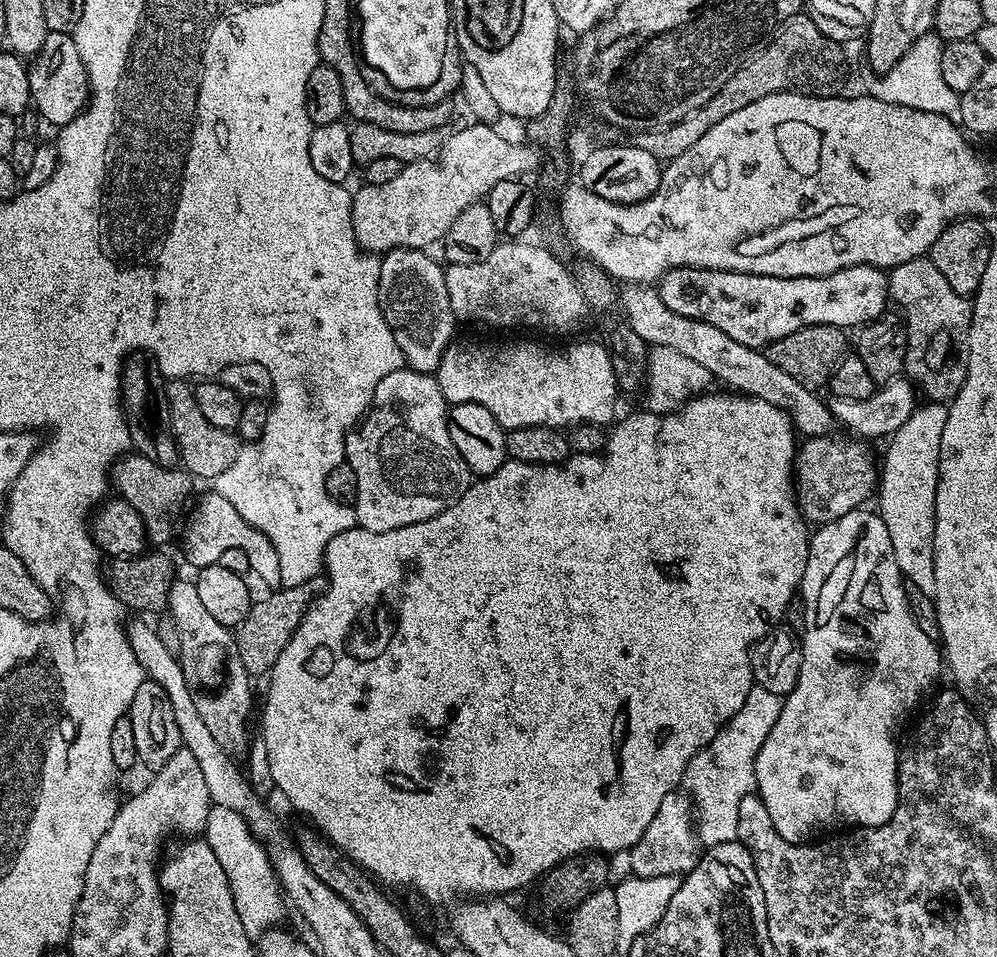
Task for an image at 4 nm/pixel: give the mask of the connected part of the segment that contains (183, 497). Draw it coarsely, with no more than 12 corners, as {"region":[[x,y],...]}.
{"region":[[139,454],[114,465],[119,499],[156,546],[177,535],[193,477]]}

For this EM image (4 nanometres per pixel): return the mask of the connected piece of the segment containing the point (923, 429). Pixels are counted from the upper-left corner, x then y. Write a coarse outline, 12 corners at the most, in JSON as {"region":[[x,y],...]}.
{"region":[[948,404],[887,437],[878,514],[908,584],[934,597],[938,458]]}

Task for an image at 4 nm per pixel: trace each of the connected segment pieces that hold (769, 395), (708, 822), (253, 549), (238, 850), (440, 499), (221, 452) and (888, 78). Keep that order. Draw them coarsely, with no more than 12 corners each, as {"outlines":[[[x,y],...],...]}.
{"outlines":[[[647,284],[621,287],[634,334],[778,406],[803,437],[834,432],[813,389],[761,349],[674,314]],[[754,686],[684,771],[698,840],[736,840],[738,805],[784,701]],[[210,490],[185,521],[182,550],[199,570],[245,551],[252,604],[283,587],[278,552]],[[213,804],[214,850],[246,934],[286,909],[267,850],[242,814]],[[386,374],[344,459],[359,527],[442,514],[474,477],[435,375]],[[169,379],[172,439],[197,481],[215,481],[242,447],[198,410],[187,379]],[[939,36],[918,38],[871,95],[960,118],[960,93],[942,78]]]}

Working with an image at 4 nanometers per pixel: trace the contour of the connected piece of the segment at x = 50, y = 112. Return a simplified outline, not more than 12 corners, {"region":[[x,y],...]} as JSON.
{"region":[[49,32],[31,61],[32,108],[69,124],[89,103],[75,35]]}

